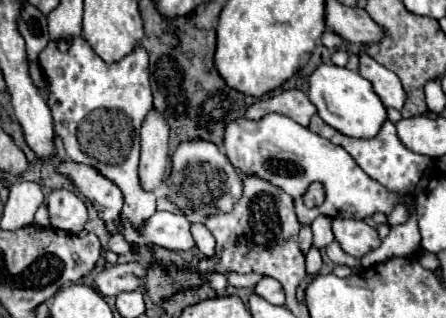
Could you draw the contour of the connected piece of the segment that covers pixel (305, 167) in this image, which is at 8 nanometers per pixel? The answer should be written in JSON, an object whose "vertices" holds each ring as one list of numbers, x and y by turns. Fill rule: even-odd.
{"vertices":[[270,112,260,120,238,118,236,122,228,122,224,130,224,148,230,162,242,172,264,178,274,186,282,188,286,194,294,198,296,216,300,224,312,224,318,214,330,218,370,218,374,212,388,214,396,202,402,200,402,194,388,192,382,184,372,180,354,158,342,148,326,138,310,132,296,124,292,118,284,114],[310,182,322,182,326,188,326,200,318,208,306,208,300,200]]}

